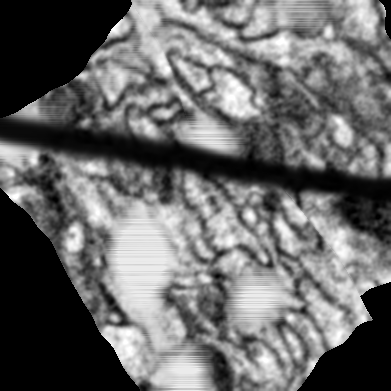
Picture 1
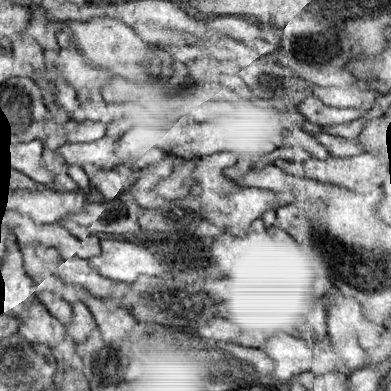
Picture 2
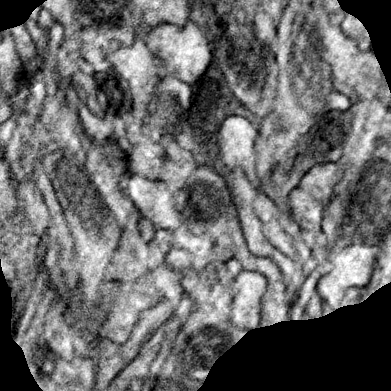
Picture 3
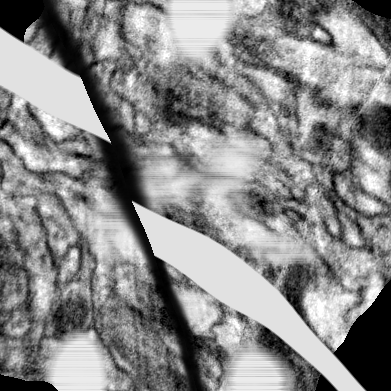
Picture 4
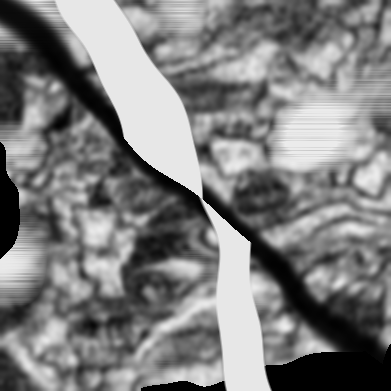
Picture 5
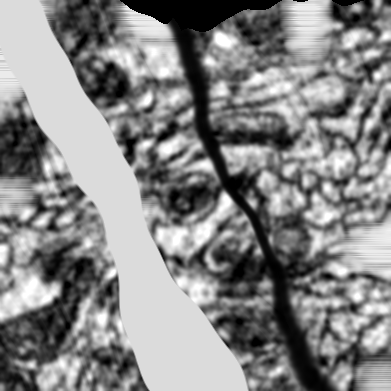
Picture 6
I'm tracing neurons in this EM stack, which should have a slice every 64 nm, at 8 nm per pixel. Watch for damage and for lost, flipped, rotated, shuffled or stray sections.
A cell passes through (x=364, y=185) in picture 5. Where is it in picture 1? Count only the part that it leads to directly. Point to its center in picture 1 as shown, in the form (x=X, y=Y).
(x=112, y=78)

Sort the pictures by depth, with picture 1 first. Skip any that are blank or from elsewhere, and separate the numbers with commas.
1, 2, 4, 6, 3, 5

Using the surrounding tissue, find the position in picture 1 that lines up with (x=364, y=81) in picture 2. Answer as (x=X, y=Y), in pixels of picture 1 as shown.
(x=267, y=390)

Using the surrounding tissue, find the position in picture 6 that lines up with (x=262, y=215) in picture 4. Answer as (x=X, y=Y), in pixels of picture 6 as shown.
(x=177, y=213)

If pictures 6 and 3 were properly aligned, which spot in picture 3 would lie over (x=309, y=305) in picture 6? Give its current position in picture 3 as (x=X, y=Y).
(x=271, y=181)

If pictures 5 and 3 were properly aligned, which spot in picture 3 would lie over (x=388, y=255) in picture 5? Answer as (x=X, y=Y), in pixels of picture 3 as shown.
(x=318, y=253)

